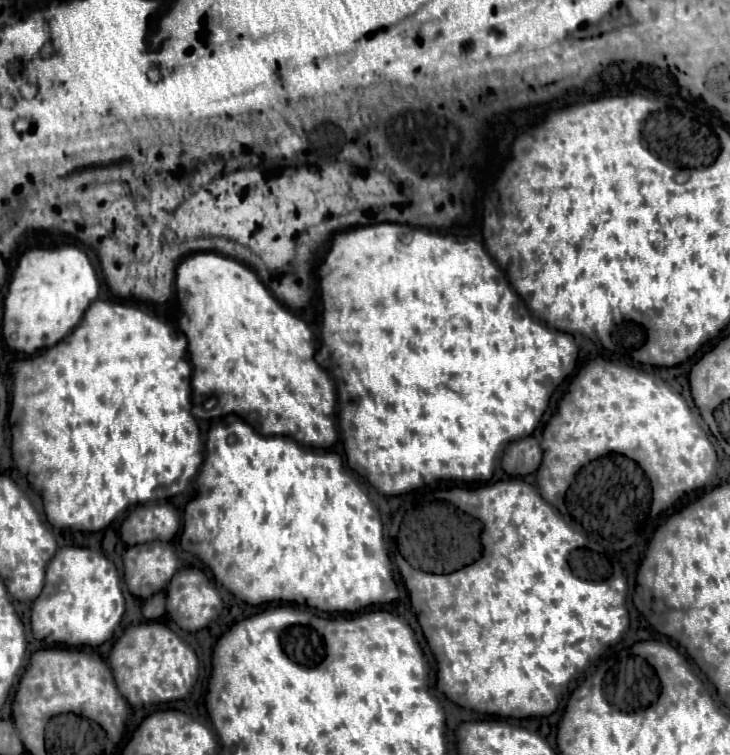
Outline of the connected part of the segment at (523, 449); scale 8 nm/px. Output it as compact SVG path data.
M526 437L510 443L502 455L502 469L512 477L524 477L538 471L542 449L536 437Z

